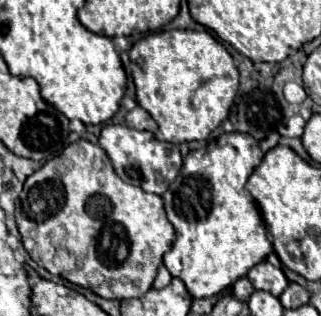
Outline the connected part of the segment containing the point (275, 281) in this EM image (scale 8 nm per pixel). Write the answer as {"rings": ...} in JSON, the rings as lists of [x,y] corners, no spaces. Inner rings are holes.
{"rings":[[[263,260],[259,262],[257,266],[253,266],[247,274],[247,278],[251,280],[251,284],[257,288],[257,290],[265,290],[265,292],[271,292],[273,296],[279,296],[285,288],[287,288],[287,278],[283,274],[281,268],[275,268],[271,262]]]}

